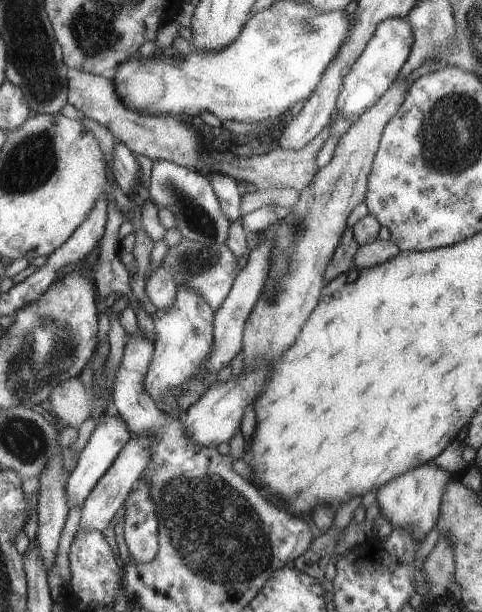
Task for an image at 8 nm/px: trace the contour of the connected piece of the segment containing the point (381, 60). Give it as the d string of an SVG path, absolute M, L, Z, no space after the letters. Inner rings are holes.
M391 16L381 22L376 29L376 34L364 49L363 55L357 59L345 76L345 83L336 103L340 117L353 123L360 115L371 109L399 79L403 66L411 57L413 46L414 31L408 16Z

